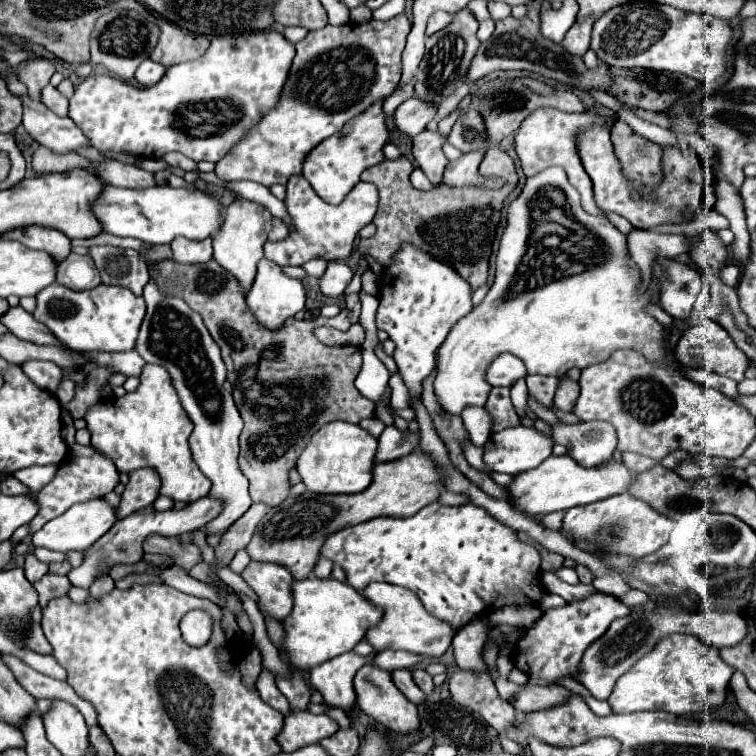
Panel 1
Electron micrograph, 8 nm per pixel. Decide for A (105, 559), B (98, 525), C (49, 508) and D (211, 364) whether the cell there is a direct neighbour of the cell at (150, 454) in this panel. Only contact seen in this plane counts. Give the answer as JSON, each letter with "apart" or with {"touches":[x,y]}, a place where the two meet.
{"A":{"touches":[196,500]},"B":"apart","C":{"touches":[106,456]},"D":{"touches":[188,418]}}

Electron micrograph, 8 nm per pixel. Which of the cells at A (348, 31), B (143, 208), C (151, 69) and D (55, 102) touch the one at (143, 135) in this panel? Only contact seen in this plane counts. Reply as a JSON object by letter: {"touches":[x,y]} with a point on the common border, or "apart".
{"A":{"touches":[267,110]},"B":"apart","C":{"touches":[154,83]},"D":{"touches":[67,107]}}

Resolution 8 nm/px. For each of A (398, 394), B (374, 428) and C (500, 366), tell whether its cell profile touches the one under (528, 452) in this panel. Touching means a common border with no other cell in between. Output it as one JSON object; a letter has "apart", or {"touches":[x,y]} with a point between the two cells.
{"A":"apart","B":"apart","C":"apart"}

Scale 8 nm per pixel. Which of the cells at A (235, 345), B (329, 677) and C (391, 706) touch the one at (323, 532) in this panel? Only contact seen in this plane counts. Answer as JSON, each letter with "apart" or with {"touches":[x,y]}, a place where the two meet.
{"A":{"touches":[280,503]},"B":"apart","C":"apart"}

